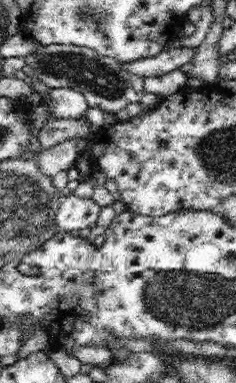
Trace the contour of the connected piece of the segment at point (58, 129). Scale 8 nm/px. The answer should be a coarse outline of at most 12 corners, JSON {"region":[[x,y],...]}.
{"region":[[52,116],[39,132],[38,154],[53,145],[94,135],[87,120]]}

